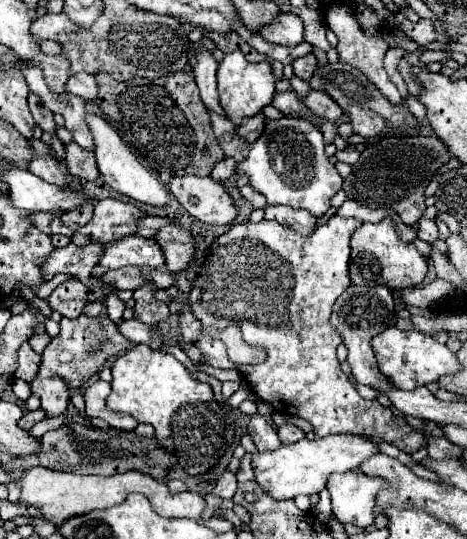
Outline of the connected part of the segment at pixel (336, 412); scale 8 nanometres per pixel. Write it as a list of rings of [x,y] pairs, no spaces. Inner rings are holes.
[[[332,216],[328,224],[322,224],[314,230],[312,236],[302,238],[294,230],[286,230],[276,222],[262,220],[258,224],[244,222],[232,226],[220,236],[220,242],[210,246],[210,270],[202,270],[198,276],[198,286],[190,292],[190,310],[202,322],[202,338],[196,346],[202,350],[206,362],[214,368],[234,368],[242,372],[244,380],[250,384],[250,390],[270,404],[276,412],[284,416],[300,416],[314,426],[318,436],[330,434],[358,434],[366,438],[380,438],[406,454],[418,452],[422,446],[428,446],[428,436],[412,428],[404,416],[390,414],[390,408],[382,406],[376,400],[364,400],[356,386],[342,372],[336,358],[336,348],[342,344],[338,334],[330,330],[330,312],[336,298],[350,286],[348,276],[348,258],[350,258],[350,238],[356,228],[362,226],[358,218]],[[230,324],[242,328],[242,336],[252,346],[262,346],[268,350],[268,360],[264,364],[240,366],[230,362],[226,348],[216,340],[218,332]]]

